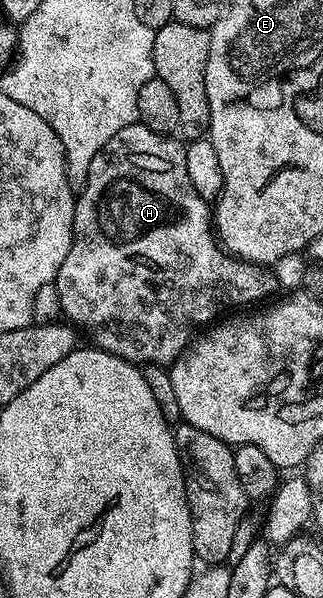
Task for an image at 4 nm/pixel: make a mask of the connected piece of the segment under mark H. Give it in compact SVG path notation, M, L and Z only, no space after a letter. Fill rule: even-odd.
M139 124L122 128L114 140L110 140L94 156L94 164L90 164L90 172L83 190L79 191L72 221L72 243L70 252L66 252L66 260L62 260L62 268L58 268L55 285L58 288L58 300L62 300L62 315L73 327L85 330L92 337L91 345L97 350L105 350L128 362L167 367L175 362L197 333L196 326L203 327L213 320L219 319L231 306L248 308L251 302L263 303L271 299L272 293L278 290L276 277L271 269L258 266L254 262L242 262L225 252L214 233L214 222L210 217L210 206L205 198L194 192L194 184L190 184L190 172L186 172L186 152L175 137L159 134Z

